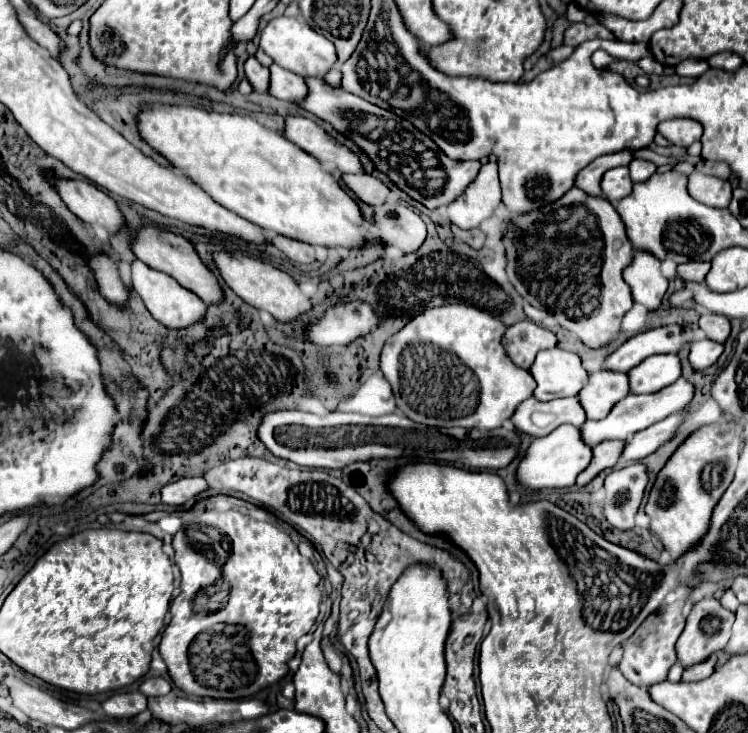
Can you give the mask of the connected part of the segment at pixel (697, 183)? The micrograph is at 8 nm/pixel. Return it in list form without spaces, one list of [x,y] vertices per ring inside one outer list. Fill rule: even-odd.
[[[694,171],[688,177],[688,191],[690,195],[710,207],[728,207],[732,201],[732,185],[720,177],[708,177],[704,173]]]

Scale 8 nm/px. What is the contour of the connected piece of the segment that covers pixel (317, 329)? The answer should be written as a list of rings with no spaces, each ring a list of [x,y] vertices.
[[[366,303],[336,305],[310,327],[308,339],[316,345],[342,347],[360,335],[370,333],[378,325],[378,315]]]

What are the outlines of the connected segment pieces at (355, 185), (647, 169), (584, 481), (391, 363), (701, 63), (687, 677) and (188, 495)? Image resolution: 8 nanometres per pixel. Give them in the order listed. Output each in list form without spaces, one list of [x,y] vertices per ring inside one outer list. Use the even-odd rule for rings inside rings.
[[[344,175],[342,177],[346,187],[364,203],[378,207],[380,203],[386,203],[386,197],[390,195],[390,189],[374,175]]]
[[[634,159],[628,169],[630,169],[630,177],[632,177],[634,183],[644,183],[656,173],[658,167],[652,161],[646,161],[646,159]]]
[[[604,441],[604,443],[598,443],[594,449],[592,449],[592,463],[582,471],[582,475],[576,479],[576,485],[578,487],[584,487],[588,485],[602,469],[608,469],[608,467],[614,467],[618,463],[618,457],[622,453],[622,447],[624,447],[624,441]]]
[[[462,303],[432,307],[416,315],[402,331],[386,341],[380,357],[380,369],[386,381],[392,385],[398,409],[408,419],[424,423],[428,427],[464,427],[480,431],[498,429],[506,419],[512,417],[512,413],[524,399],[532,397],[536,389],[532,375],[516,367],[502,349],[500,339],[504,335],[504,329],[506,325],[492,313]]]
[[[688,59],[676,67],[676,73],[682,77],[700,77],[704,71],[708,71],[708,63],[704,59]]]
[[[712,653],[708,659],[704,659],[702,663],[696,663],[696,665],[690,665],[684,669],[682,673],[682,681],[702,681],[704,677],[712,675],[714,671],[714,665],[718,661],[718,655],[720,653]]]
[[[190,477],[190,479],[180,479],[176,483],[170,483],[168,487],[162,489],[162,503],[166,505],[184,505],[198,493],[206,491],[208,483],[202,477]]]

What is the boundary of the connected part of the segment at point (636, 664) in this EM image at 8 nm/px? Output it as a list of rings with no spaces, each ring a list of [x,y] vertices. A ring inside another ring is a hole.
[[[681,587],[678,591],[676,590],[675,601],[669,601],[666,605],[662,605],[660,609],[656,609],[652,615],[648,615],[644,619],[644,623],[624,643],[620,643],[622,659],[618,663],[618,669],[622,671],[622,675],[630,683],[648,689],[650,685],[666,681],[666,675],[668,675],[670,667],[678,661],[674,645],[676,645],[676,639],[680,637],[680,633],[684,629],[684,623],[686,623],[692,609],[692,604],[689,600],[692,588]]]

